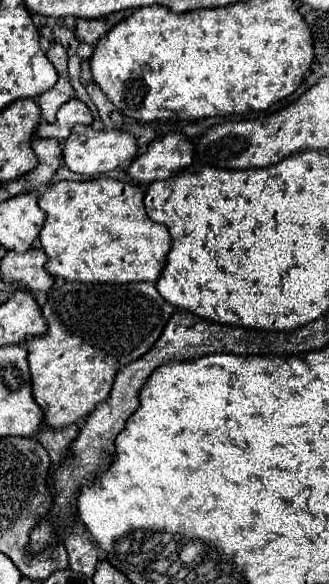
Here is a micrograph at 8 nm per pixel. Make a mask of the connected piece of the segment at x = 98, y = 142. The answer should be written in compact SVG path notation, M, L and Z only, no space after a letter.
M77 126L73 128L71 136L65 142L63 148L63 158L65 158L65 166L71 172L77 174L85 174L85 176L97 176L115 168L123 168L127 164L131 164L131 160L137 156L137 140L133 134L129 132L121 132L121 130L93 130L91 126Z

